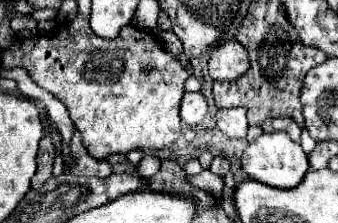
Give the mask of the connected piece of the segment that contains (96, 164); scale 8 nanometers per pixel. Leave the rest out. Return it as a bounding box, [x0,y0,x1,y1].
[62,129,112,177]

